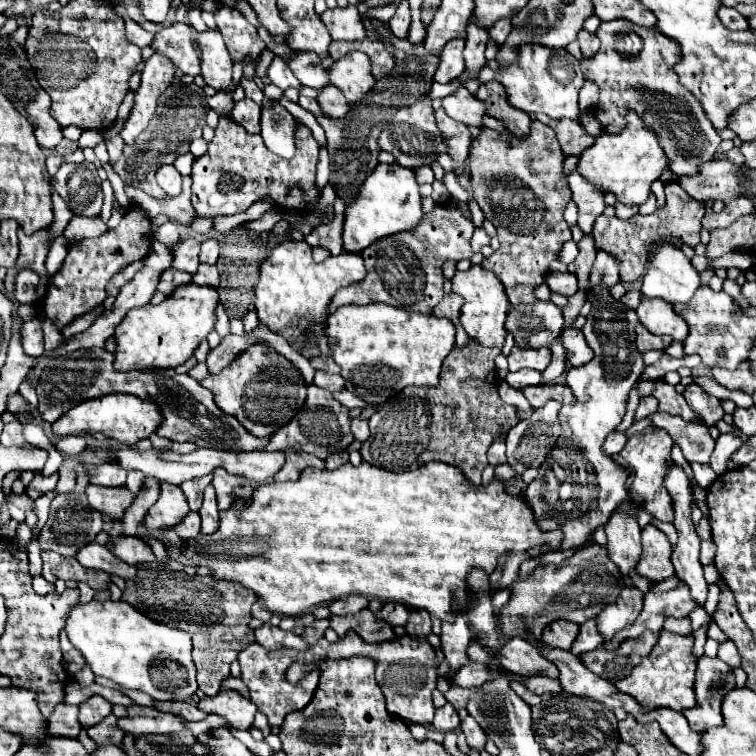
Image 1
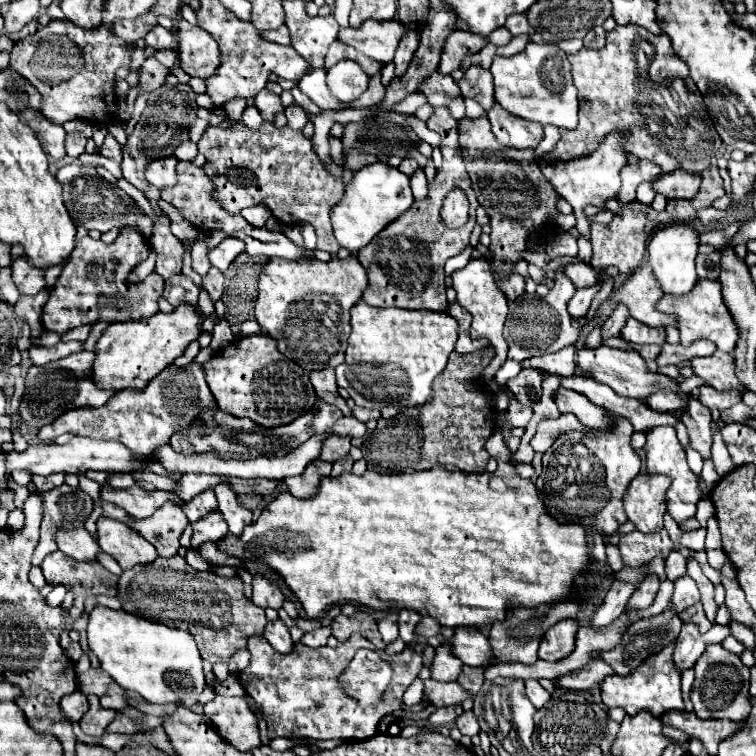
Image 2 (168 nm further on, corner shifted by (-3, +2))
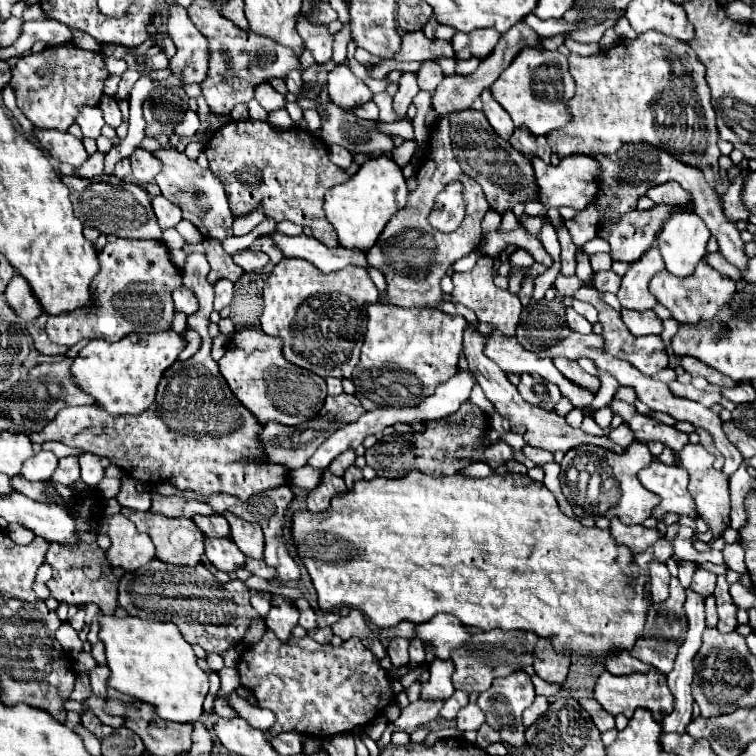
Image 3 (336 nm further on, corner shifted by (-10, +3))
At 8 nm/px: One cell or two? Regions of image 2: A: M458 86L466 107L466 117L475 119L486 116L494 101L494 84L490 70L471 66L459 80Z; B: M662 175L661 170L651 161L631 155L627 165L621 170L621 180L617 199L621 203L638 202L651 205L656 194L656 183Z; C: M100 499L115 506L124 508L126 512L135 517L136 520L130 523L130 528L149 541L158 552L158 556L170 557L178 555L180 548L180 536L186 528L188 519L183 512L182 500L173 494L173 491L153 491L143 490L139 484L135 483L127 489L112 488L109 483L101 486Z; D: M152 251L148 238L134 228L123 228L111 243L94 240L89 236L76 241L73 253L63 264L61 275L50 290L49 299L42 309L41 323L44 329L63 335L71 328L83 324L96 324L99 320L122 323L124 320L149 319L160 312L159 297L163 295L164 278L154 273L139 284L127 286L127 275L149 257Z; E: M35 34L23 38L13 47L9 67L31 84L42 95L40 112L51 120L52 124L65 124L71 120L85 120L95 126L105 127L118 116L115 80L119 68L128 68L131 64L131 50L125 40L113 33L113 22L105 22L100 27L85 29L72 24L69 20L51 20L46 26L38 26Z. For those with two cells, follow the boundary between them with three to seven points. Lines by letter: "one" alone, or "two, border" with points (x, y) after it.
A: two, border (464, 99), (472, 98), (486, 110)
B: two, border (658, 177), (654, 176), (640, 182), (635, 189), (635, 198)
C: two, border (181, 505), (167, 501), (152, 514), (136, 519)
D: one
E: one

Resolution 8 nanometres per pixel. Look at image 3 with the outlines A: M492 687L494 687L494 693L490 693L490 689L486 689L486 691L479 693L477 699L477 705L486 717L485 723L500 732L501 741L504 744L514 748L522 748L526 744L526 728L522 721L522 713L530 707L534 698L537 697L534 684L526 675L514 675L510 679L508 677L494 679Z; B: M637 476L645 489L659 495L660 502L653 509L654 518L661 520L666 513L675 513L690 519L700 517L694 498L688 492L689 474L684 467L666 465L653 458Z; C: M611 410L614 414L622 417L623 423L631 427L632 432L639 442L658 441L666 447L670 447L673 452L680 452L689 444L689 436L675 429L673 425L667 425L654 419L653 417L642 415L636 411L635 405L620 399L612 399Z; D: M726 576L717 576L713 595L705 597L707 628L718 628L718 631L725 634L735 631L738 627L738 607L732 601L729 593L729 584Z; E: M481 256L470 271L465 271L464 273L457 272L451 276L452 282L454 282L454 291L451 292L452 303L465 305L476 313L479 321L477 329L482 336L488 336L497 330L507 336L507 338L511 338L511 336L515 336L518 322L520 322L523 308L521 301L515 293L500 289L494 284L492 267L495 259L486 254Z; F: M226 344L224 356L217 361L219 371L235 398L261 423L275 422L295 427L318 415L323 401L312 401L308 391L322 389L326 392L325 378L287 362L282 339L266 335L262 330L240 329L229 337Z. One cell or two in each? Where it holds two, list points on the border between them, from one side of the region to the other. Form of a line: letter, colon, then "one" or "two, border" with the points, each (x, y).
A: one
B: one
C: one
D: two, border (713, 595), (716, 604), (717, 627)
E: one
F: one

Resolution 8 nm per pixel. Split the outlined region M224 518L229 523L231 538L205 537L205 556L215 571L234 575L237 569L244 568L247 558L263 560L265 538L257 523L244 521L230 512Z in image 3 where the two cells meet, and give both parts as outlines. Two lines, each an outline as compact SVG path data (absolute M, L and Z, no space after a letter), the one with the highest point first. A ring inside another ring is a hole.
M230 512L224 514L224 518L230 526L231 538L239 551L246 558L263 560L265 538L262 528L257 523L250 523L232 515Z
M205 537L205 556L212 563L212 569L234 575L237 569L244 568L246 556L238 550L236 543L229 539Z

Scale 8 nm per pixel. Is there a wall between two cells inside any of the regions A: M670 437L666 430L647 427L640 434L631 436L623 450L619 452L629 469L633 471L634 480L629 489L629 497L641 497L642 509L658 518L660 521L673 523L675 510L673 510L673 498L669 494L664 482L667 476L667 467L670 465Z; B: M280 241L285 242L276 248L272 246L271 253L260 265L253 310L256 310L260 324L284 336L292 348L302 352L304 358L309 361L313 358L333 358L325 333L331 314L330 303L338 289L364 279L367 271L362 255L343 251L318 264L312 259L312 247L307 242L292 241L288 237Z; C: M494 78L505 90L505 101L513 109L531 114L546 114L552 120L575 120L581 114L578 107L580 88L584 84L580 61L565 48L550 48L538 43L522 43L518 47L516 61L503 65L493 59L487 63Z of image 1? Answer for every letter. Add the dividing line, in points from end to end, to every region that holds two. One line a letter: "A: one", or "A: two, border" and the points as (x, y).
A: one
B: one
C: one

